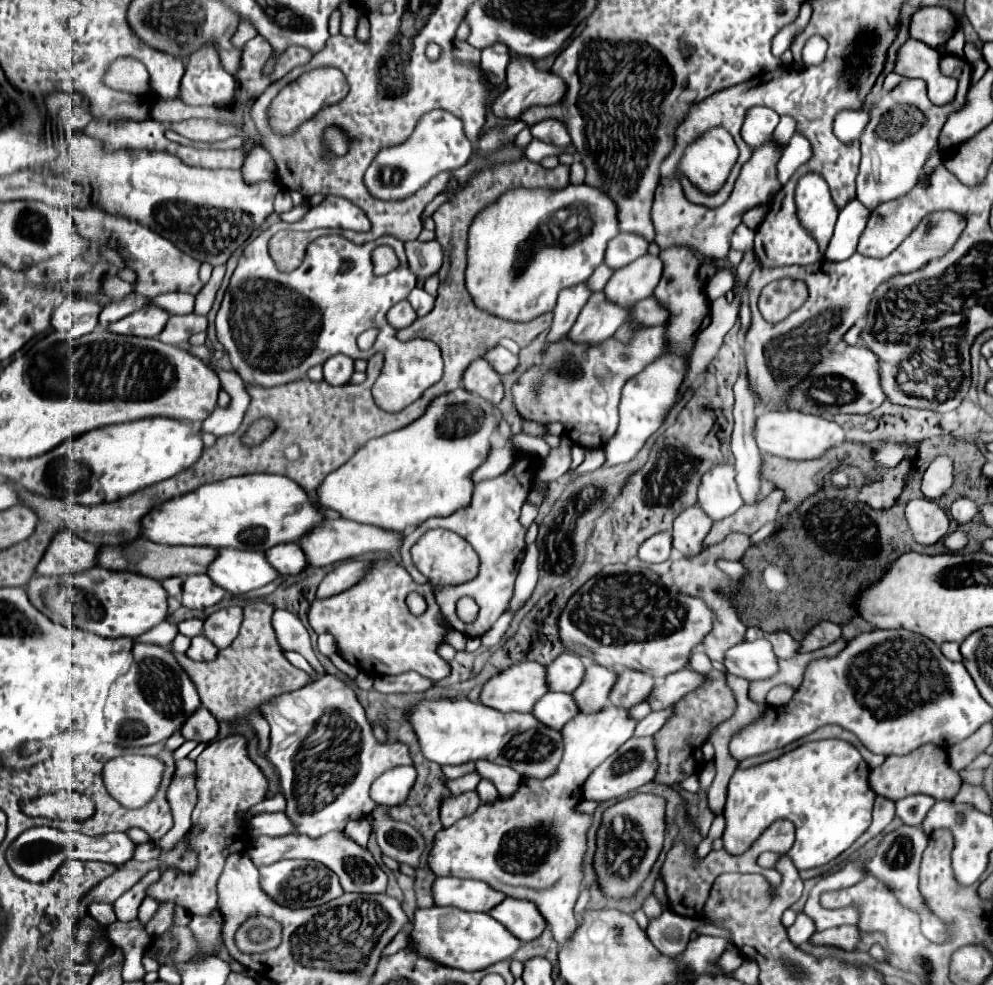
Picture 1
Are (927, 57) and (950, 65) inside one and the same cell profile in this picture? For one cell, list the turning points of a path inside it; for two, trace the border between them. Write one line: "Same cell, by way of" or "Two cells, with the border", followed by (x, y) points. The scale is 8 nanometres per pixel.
Two cells, with the border (945, 105), (955, 99), (959, 81), (953, 77), (947, 77), (941, 72), (940, 59), (942, 55)

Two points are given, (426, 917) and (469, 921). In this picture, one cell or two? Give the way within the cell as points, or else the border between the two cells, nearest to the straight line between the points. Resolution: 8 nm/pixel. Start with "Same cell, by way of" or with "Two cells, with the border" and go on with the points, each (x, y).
Same cell, by way of (448, 911)

